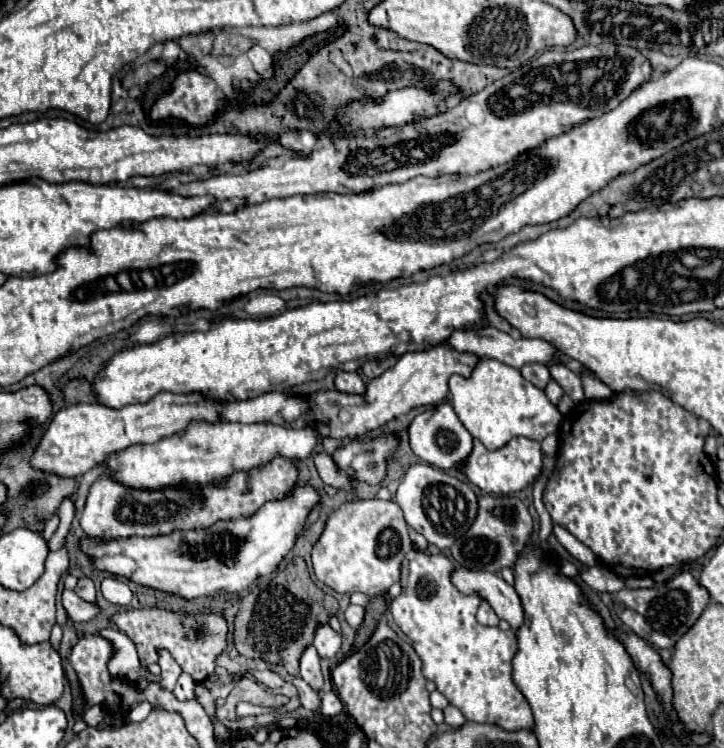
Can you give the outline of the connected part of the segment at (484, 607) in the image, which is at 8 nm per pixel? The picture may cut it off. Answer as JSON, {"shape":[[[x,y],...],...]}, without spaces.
{"shape":[[[482,600],[480,608],[478,608],[478,622],[484,626],[498,626],[498,616],[486,600]]]}

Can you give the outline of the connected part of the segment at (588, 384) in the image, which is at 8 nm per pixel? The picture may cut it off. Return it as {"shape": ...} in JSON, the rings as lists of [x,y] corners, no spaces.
{"shape":[[[582,376],[582,384],[584,384],[584,394],[588,400],[606,400],[606,398],[610,400],[612,398],[612,390],[598,378]]]}

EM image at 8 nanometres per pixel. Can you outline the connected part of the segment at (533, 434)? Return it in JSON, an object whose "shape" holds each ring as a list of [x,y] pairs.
{"shape":[[[482,358],[470,378],[452,376],[450,394],[460,422],[488,450],[498,450],[516,436],[544,440],[546,436],[556,434],[562,424],[562,414],[546,398],[546,394],[538,388],[532,388],[532,384],[520,376],[520,370],[498,360]]]}

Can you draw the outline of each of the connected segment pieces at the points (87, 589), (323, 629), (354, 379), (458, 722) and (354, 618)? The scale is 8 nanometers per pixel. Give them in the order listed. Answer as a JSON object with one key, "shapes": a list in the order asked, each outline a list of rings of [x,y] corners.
{"shapes":[[[[80,578],[74,592],[86,602],[92,602],[92,604],[96,602],[96,588],[94,588],[94,582],[90,578]]],[[[324,624],[324,626],[320,626],[316,630],[314,648],[316,648],[316,652],[318,652],[320,658],[332,658],[332,656],[336,656],[338,650],[340,650],[340,646],[342,646],[340,636],[328,624]]],[[[338,372],[334,382],[336,382],[336,388],[346,394],[364,394],[366,392],[366,384],[362,382],[362,378],[356,372]]],[[[446,706],[446,708],[444,708],[444,722],[446,722],[448,726],[452,726],[452,728],[460,728],[460,726],[466,722],[466,718],[464,718],[464,714],[462,714],[458,708]]],[[[350,604],[348,608],[346,608],[346,612],[344,612],[344,616],[346,616],[346,622],[352,626],[352,628],[358,628],[360,624],[362,624],[362,620],[364,620],[364,606],[354,606],[354,604]]]]}

